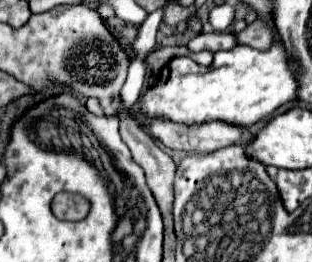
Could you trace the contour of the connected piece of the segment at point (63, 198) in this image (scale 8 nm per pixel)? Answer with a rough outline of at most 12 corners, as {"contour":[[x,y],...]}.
{"contour":[[73,193],[53,199],[59,219],[79,221],[87,215],[89,203]]}

